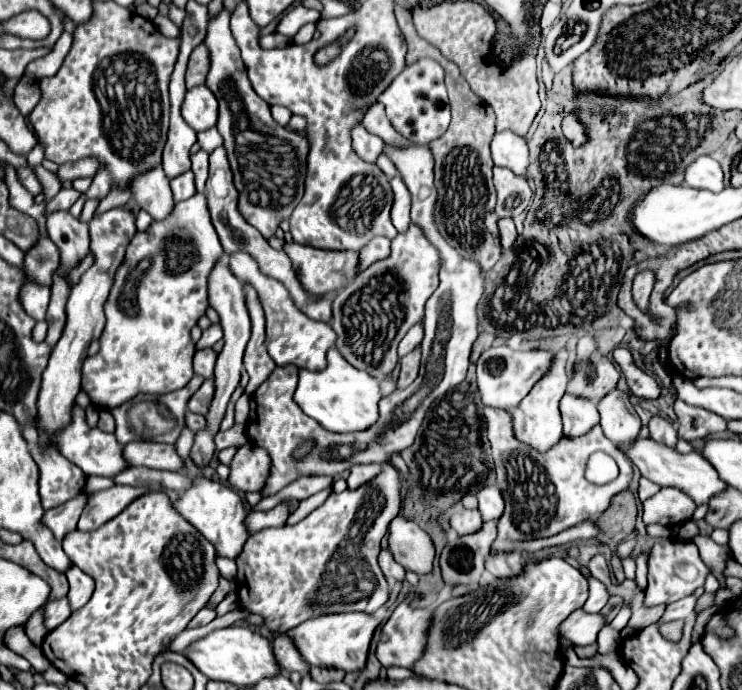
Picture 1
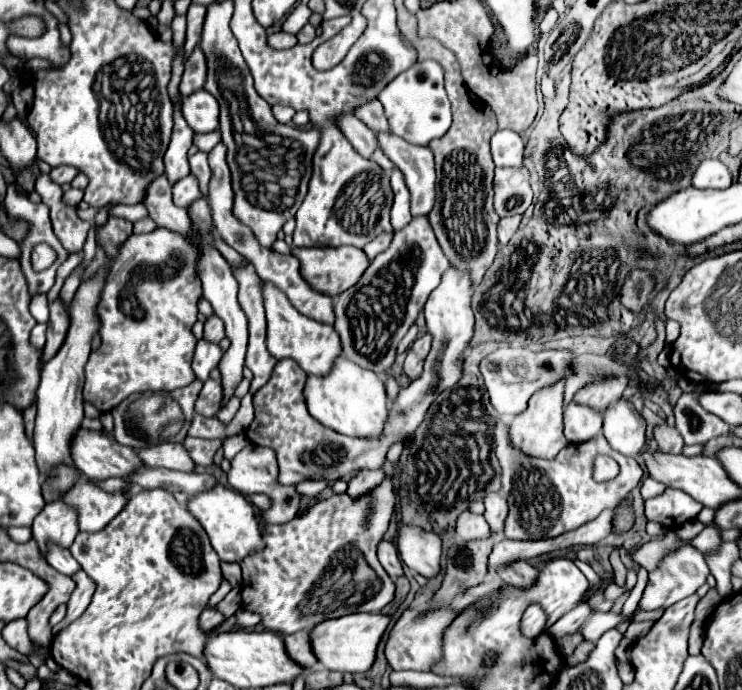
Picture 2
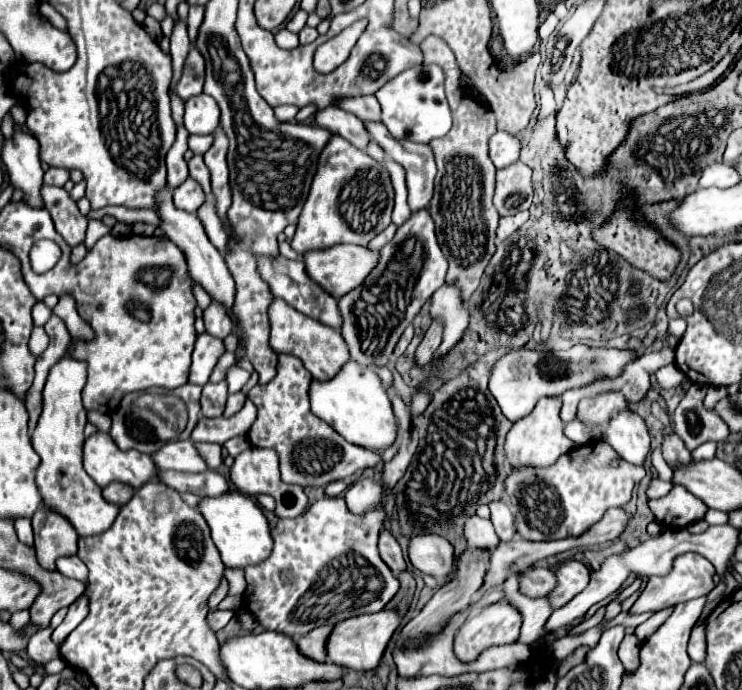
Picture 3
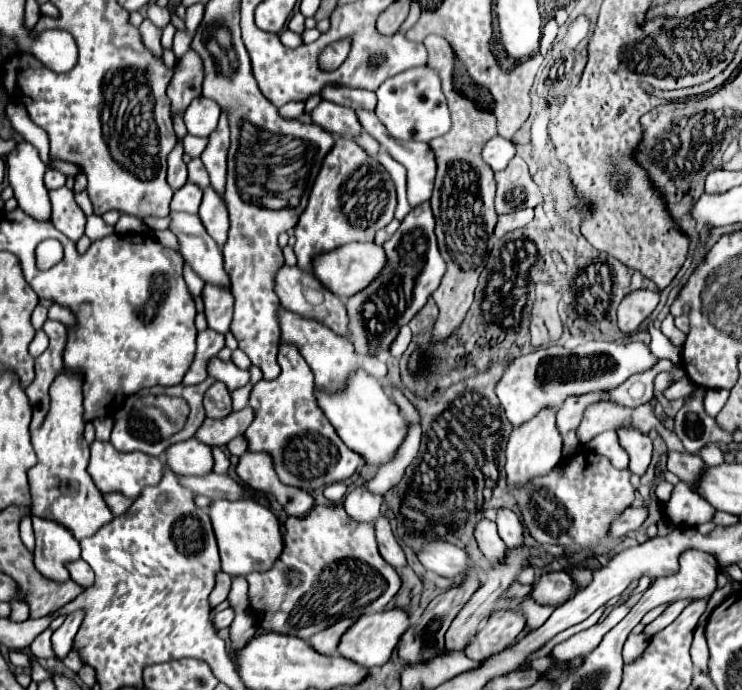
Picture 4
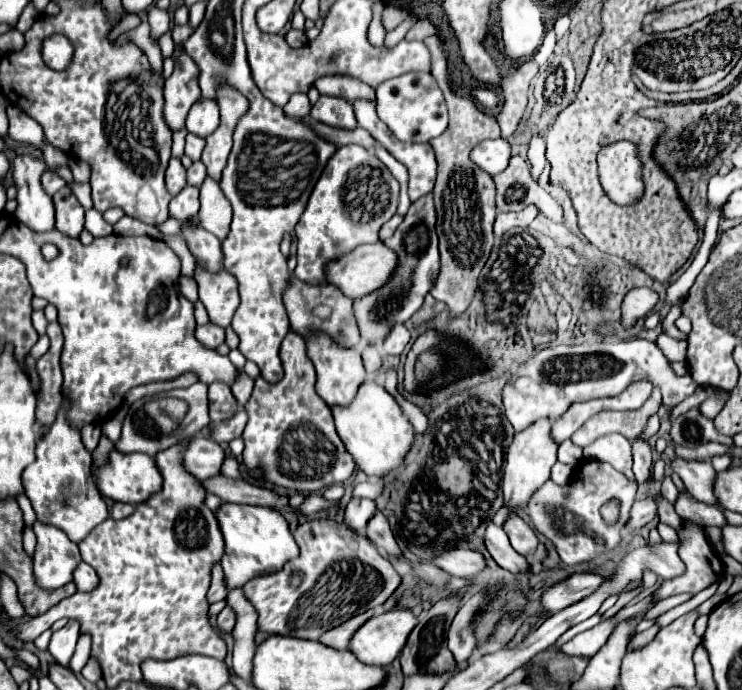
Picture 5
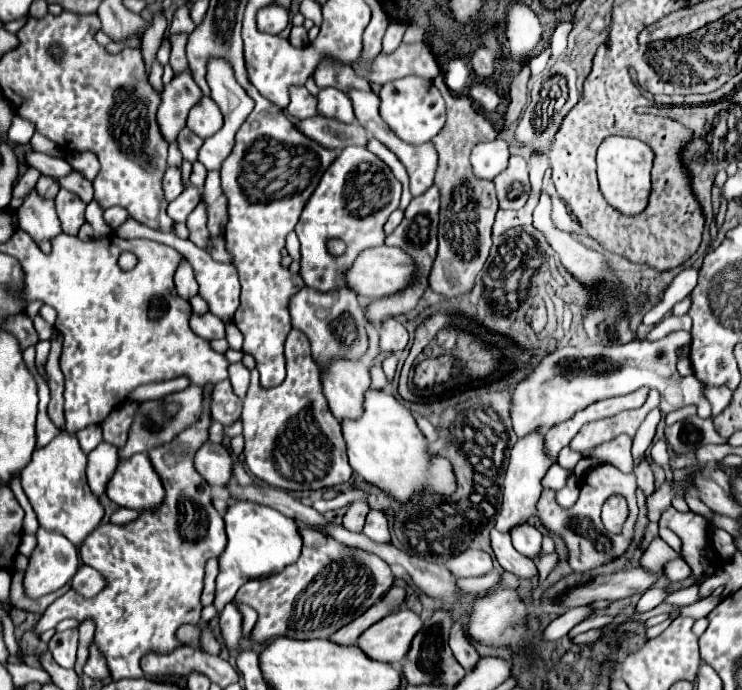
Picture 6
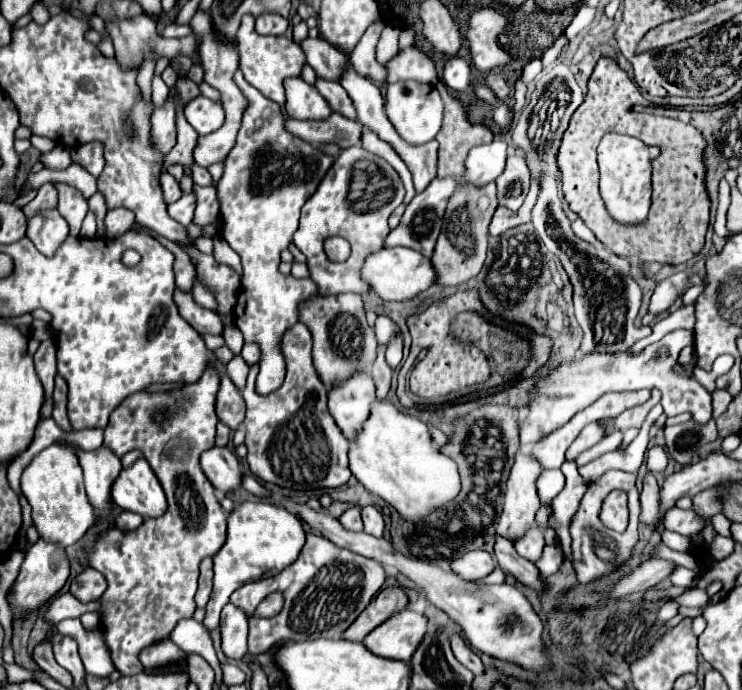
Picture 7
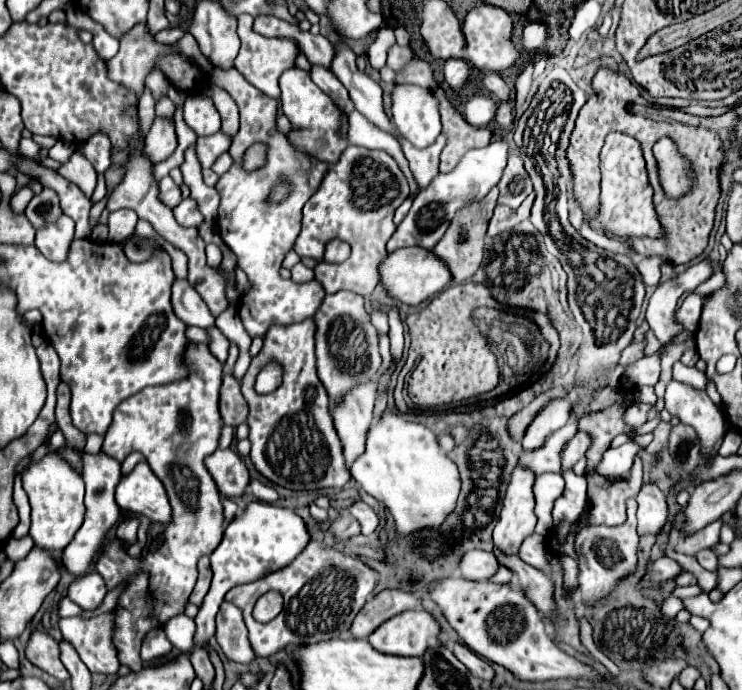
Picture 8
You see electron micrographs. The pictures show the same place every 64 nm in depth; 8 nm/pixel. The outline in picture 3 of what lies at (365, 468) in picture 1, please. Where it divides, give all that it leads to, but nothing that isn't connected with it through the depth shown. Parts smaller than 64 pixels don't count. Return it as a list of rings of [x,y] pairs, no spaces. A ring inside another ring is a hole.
[[[362,478],[362,480],[354,482],[344,494],[346,504],[350,506],[350,510],[354,514],[362,514],[366,510],[372,510],[378,504],[380,496],[382,496],[382,484],[372,478]]]

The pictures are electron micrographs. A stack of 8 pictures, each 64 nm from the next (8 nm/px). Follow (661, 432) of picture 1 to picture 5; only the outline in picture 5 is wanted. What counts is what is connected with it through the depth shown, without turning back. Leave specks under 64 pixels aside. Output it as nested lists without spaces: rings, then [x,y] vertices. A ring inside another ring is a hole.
[[[674,458],[672,460],[672,472],[676,472],[682,478],[686,490],[690,494],[694,494],[694,498],[698,498],[700,502],[710,502],[710,504],[718,506],[718,502],[714,498],[716,472],[708,460],[698,462],[698,460]]]

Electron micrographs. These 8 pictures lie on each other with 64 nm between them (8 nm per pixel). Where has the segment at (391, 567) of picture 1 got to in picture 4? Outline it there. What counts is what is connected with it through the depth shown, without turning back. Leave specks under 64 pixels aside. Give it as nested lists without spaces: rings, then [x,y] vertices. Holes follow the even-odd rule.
[[[380,518],[376,522],[376,538],[378,538],[378,550],[380,550],[382,558],[394,568],[404,568],[406,566],[404,552],[402,552],[400,544],[396,542],[386,518]]]

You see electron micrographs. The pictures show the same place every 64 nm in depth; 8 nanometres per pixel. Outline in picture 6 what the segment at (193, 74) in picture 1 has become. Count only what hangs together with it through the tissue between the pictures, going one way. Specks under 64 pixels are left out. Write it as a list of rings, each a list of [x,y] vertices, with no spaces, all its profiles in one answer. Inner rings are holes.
[[[190,68],[176,74],[170,84],[164,84],[162,104],[158,108],[158,124],[162,126],[162,136],[174,142],[180,130],[186,126],[186,116],[190,108],[202,98],[202,90],[196,86]]]

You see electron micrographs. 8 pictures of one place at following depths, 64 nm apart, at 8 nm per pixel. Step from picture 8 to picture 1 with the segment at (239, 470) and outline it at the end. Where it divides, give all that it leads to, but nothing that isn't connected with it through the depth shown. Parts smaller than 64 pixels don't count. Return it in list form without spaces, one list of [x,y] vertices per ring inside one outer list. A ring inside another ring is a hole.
[[[146,440],[128,442],[122,450],[122,458],[128,466],[146,466],[158,470],[182,468],[182,458],[176,454],[172,444],[156,444]]]

